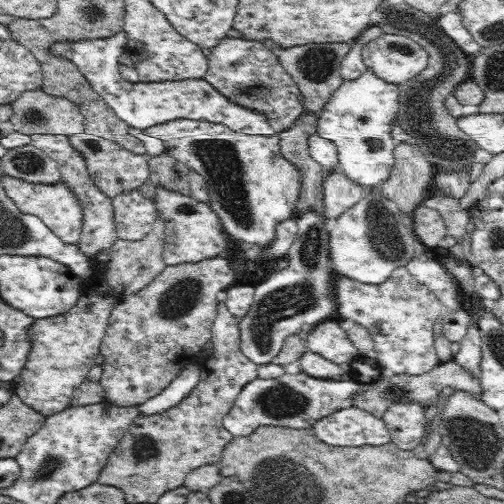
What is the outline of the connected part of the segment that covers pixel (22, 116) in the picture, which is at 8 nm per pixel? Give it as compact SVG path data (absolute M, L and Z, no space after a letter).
M44 90L26 91L11 102L10 132L31 135L75 135L85 132L85 118L71 99L47 95Z

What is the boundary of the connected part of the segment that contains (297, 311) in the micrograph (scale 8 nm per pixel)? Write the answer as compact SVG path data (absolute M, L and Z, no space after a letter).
M312 211L298 217L300 230L298 230L298 238L294 240L286 254L288 267L278 271L271 267L268 276L261 283L242 282L242 284L254 285L255 292L252 307L246 316L239 320L240 348L258 366L272 363L272 359L276 358L280 350L283 349L282 344L287 338L302 332L306 324L308 324L308 328L312 328L320 322L331 320L334 314L338 314L335 304L335 274L330 269L329 262L329 232L326 232L326 227L324 228L323 217Z

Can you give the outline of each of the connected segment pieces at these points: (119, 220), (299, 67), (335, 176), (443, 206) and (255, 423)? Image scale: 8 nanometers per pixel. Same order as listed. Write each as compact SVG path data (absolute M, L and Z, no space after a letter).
M139 190L120 193L112 199L113 217L118 239L138 241L151 233L159 211L152 199L144 198Z
M264 39L263 43L279 58L280 64L296 81L299 91L304 96L303 109L318 114L330 100L332 93L342 84L339 66L342 58L350 52L351 42L303 44L302 46L283 47L281 44Z
M342 170L324 175L323 204L325 218L338 218L365 196L364 188L352 183Z
M431 195L430 198L424 200L424 206L436 210L440 215L446 229L448 229L449 237L455 239L457 243L463 241L466 232L466 225L471 222L471 215L468 210L462 209L458 198L450 196Z
M303 371L296 376L284 373L278 378L256 378L239 392L230 412L222 417L222 424L234 437L248 436L259 426L310 429L317 420L340 410L342 402L354 400L364 388L356 380L314 378Z

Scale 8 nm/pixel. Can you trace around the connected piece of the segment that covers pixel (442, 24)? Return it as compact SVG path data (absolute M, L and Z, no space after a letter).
M454 4L453 9L447 14L440 14L436 18L436 23L467 55L476 56L484 50L484 47L480 46L470 31L464 27L460 4Z

